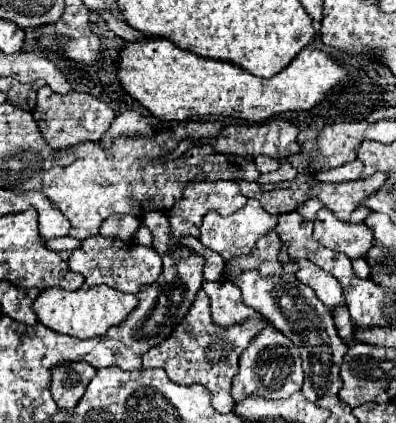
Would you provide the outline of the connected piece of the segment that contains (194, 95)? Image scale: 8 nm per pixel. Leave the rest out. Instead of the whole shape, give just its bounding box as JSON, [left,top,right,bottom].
[118,39,350,123]

